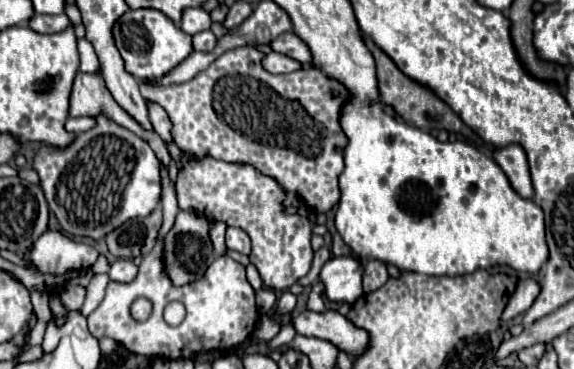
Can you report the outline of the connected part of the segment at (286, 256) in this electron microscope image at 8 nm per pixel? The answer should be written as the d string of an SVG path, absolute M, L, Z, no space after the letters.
M183 157L183 173L177 179L177 199L181 209L193 209L207 219L219 219L227 225L241 227L251 239L249 260L259 271L263 285L271 291L285 291L307 275L313 259L311 221L301 215L283 213L283 189L277 181L251 169L249 165L223 163L211 157L201 161Z

